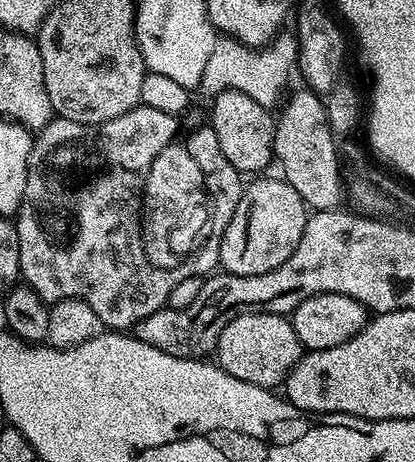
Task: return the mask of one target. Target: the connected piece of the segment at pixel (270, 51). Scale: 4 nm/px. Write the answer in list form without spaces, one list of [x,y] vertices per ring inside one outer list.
[[[281,32],[272,42],[261,48],[249,48],[238,42],[237,39],[221,35],[217,38],[214,52],[211,53],[206,68],[199,76],[199,85],[211,97],[225,91],[246,93],[259,105],[272,110],[278,106],[282,98],[281,91],[291,73],[294,74],[297,56],[297,39],[292,32]]]

